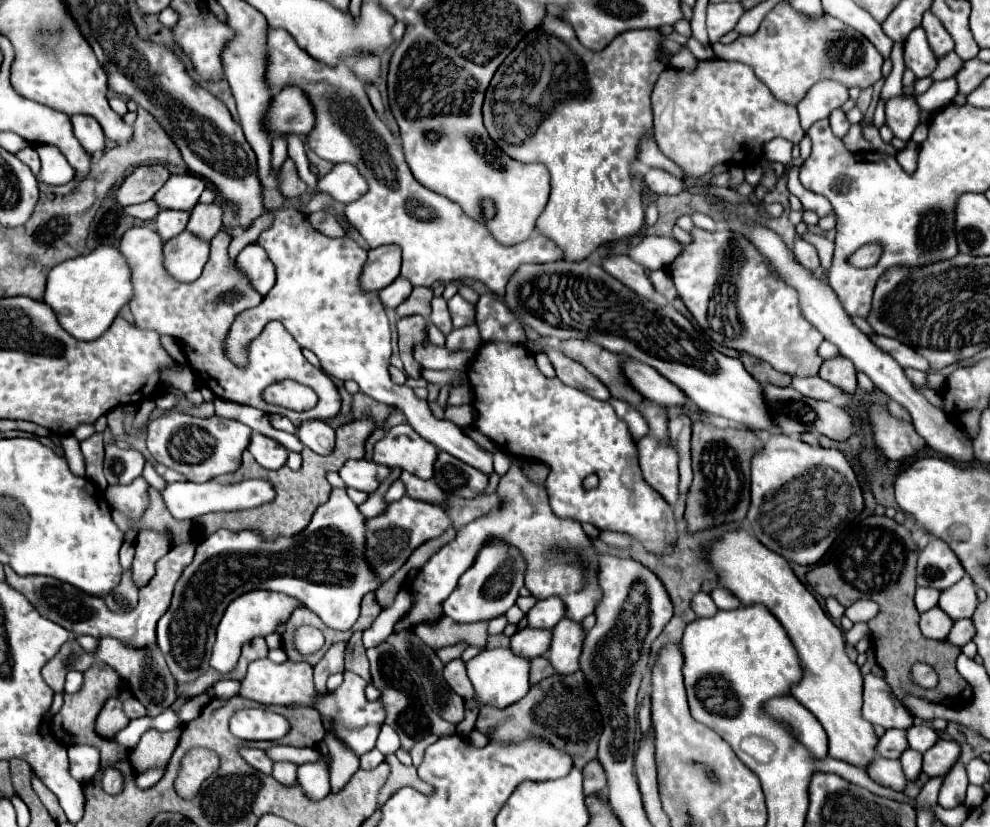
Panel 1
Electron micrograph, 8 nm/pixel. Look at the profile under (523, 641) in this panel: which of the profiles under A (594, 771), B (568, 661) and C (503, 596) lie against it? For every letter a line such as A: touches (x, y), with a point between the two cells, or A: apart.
A: apart
B: touches (551, 641)
C: apart

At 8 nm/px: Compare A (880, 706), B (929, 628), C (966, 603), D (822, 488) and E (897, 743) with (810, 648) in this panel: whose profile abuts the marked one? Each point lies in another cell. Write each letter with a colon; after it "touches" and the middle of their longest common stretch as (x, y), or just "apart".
A: touches (862, 704)
B: apart
C: apart
D: touches (765, 545)
E: touches (876, 747)

